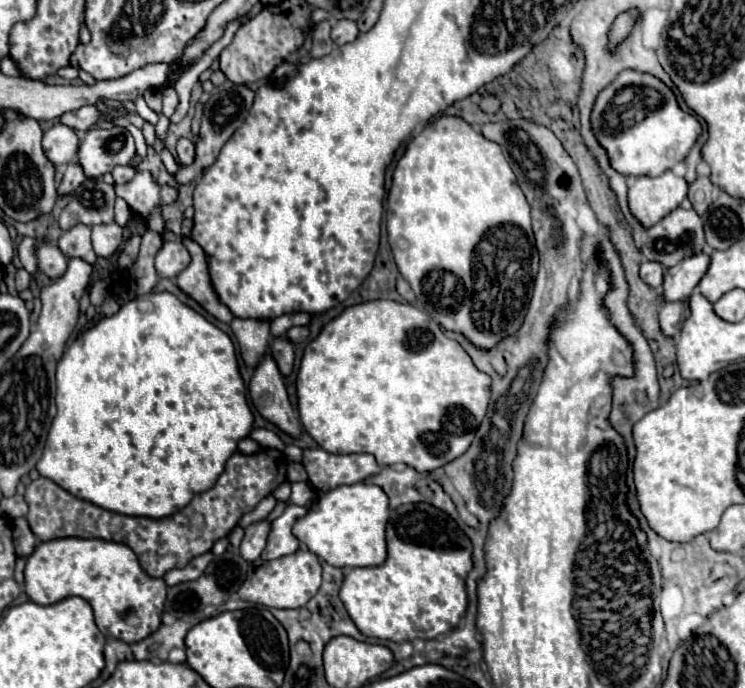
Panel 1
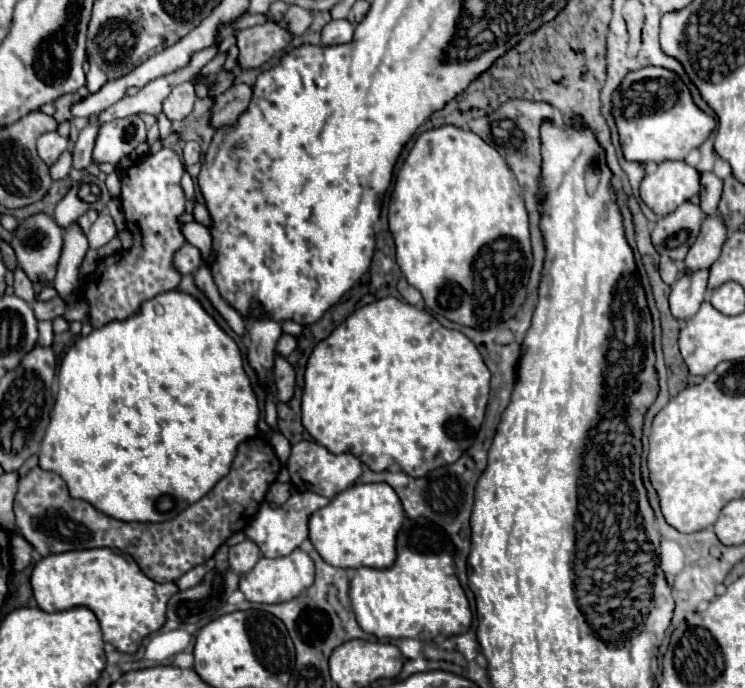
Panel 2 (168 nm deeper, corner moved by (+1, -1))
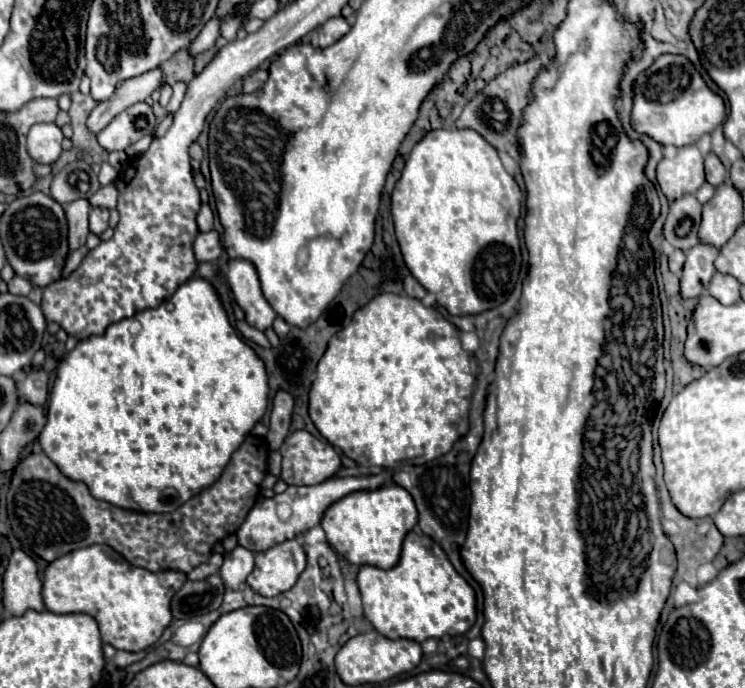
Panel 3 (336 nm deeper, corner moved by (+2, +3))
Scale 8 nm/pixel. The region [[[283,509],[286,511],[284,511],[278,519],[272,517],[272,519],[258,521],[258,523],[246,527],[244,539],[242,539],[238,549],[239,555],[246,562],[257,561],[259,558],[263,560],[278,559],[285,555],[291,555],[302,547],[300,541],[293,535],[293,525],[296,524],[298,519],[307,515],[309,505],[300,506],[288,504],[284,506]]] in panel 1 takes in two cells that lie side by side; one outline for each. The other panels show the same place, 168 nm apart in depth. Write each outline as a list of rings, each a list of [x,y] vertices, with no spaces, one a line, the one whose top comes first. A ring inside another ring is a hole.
[[[288,504],[283,509],[286,511],[278,519],[274,517],[271,519],[271,528],[261,555],[263,560],[274,560],[291,555],[302,547],[300,541],[293,535],[293,525],[298,519],[307,515],[309,505]]]
[[[267,519],[246,527],[244,539],[242,539],[238,549],[239,555],[246,562],[257,561],[261,558],[271,528],[270,523],[271,519]]]

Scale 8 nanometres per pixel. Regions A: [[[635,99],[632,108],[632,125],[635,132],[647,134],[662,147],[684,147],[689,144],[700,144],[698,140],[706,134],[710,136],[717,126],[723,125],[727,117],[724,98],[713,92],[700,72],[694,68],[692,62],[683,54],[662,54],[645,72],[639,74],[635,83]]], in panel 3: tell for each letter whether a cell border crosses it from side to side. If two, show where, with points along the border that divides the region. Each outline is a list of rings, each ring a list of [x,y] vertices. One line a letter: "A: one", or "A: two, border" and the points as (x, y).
A: one

